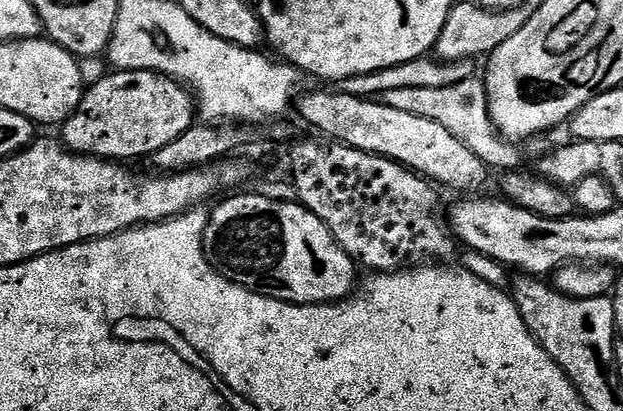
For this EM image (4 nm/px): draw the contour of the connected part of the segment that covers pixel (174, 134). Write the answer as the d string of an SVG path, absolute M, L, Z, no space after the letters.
M122 69L106 72L103 79L82 92L79 107L63 122L59 137L68 152L77 153L81 157L100 157L103 161L133 163L129 161L136 157L147 159L152 153L159 151L159 147L167 147L167 143L179 139L179 135L183 135L183 131L187 131L194 123L195 97L185 86L162 73Z

